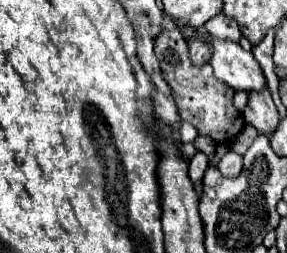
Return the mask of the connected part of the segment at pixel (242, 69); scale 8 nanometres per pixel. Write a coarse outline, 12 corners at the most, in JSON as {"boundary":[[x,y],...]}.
{"boundary":[[194,27],[186,41],[204,35],[214,75],[232,89],[260,91],[266,77],[250,51]]}

